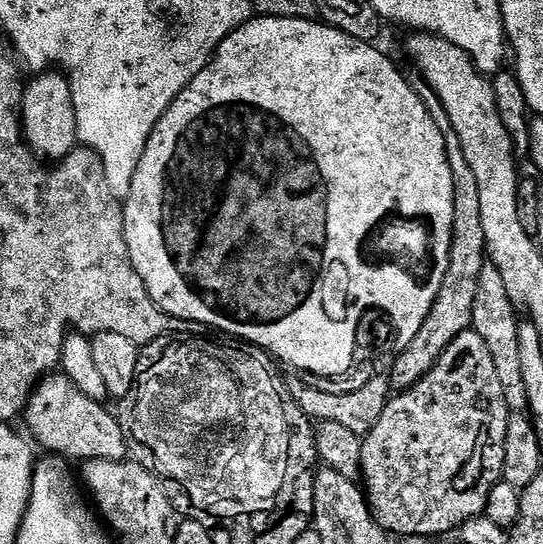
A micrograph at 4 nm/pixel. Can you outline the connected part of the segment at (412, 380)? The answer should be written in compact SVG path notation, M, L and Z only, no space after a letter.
M427 86L419 89L420 101L434 118L438 130L444 135L444 145L448 151L450 170L454 178L454 222L452 223L452 245L450 258L446 266L446 278L442 278L442 286L438 290L438 298L434 298L430 314L426 314L426 322L422 322L422 330L414 334L410 346L402 350L400 355L391 361L392 384L396 390L407 390L415 386L419 380L442 358L446 346L454 342L472 326L474 314L474 294L478 294L478 278L486 267L488 247L482 230L482 206L478 199L478 182L474 182L474 172L470 170L470 162L460 149L460 143L452 133L450 118L442 106L442 102L434 94L434 90Z

